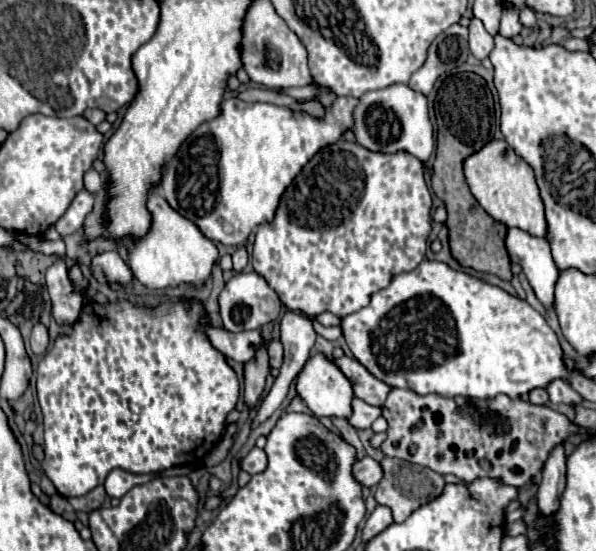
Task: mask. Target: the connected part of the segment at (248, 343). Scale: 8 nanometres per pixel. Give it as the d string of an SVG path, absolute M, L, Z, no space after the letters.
M207 326L205 332L219 352L223 352L227 358L233 358L235 362L241 362L241 364L249 362L263 342L261 330L235 334L235 332L215 328L215 326Z

